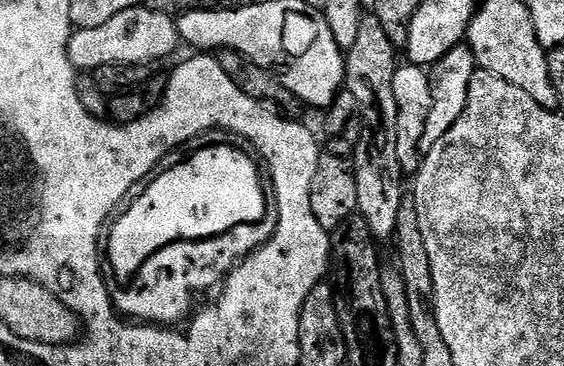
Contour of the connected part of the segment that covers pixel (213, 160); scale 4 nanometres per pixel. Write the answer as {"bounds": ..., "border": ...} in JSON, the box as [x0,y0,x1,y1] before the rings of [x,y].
{"bounds":[106,144,266,282],"border":[[[209,144],[207,148],[200,149],[196,153],[191,154],[187,159],[180,162],[180,165],[175,166],[170,170],[166,170],[162,175],[158,176],[158,179],[154,180],[154,183],[150,187],[146,188],[146,193],[142,195],[134,204],[130,207],[125,214],[122,215],[120,219],[116,221],[115,224],[111,226],[112,234],[107,234],[106,237],[106,261],[112,264],[112,271],[116,275],[116,281],[122,282],[129,279],[130,275],[133,274],[133,270],[136,266],[141,266],[145,260],[143,257],[148,256],[148,253],[152,252],[152,249],[160,248],[160,245],[164,244],[166,241],[171,241],[173,237],[178,240],[196,240],[198,236],[203,233],[209,233],[211,237],[215,237],[218,234],[219,229],[226,229],[230,225],[235,228],[243,227],[250,224],[255,224],[262,221],[265,218],[266,213],[264,213],[264,189],[260,186],[260,173],[256,170],[255,160],[251,156],[243,153],[241,150],[235,149],[228,145],[211,145]]]}

